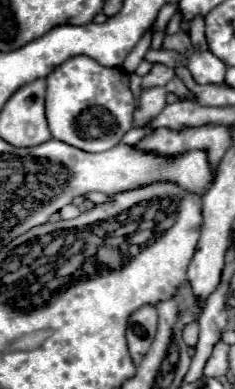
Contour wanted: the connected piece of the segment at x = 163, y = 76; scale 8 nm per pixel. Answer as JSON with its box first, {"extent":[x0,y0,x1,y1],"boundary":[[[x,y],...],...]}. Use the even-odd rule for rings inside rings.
{"extent":[143,64,175,90],"boundary":[[[153,64],[151,72],[147,76],[143,76],[143,90],[151,88],[151,86],[165,86],[173,76],[175,76],[173,68],[169,68],[165,64]]]}

